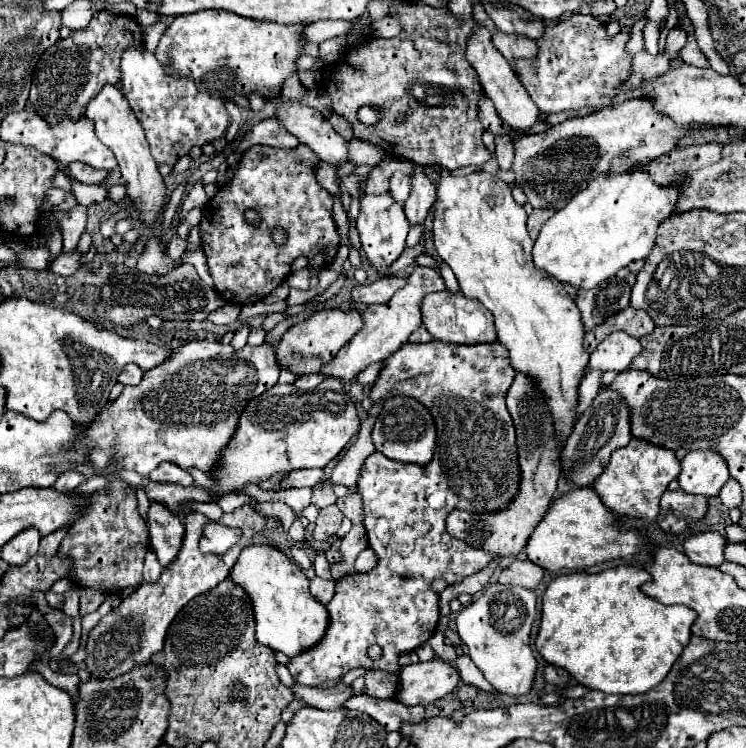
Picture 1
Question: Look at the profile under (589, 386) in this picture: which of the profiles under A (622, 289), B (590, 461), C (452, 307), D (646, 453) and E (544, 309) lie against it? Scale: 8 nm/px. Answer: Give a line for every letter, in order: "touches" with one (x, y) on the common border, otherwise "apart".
A: apart
B: touches (589, 403)
C: apart
D: apart
E: touches (579, 393)

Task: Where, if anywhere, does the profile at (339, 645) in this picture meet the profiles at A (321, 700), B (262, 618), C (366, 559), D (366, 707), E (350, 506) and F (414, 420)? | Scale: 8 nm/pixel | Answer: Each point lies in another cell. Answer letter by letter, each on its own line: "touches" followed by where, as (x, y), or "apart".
A: touches (316, 686)
B: touches (321, 639)
C: touches (375, 565)
D: apart
E: touches (362, 503)
F: touches (435, 430)

